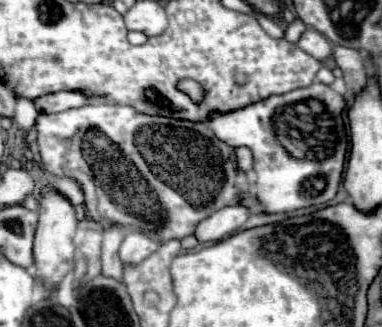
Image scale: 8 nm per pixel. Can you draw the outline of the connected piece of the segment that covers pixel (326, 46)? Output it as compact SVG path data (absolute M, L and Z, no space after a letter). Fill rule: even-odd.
M308 28L308 30L300 36L298 46L300 46L306 54L314 56L316 60L326 60L326 58L332 54L332 44L330 44L330 40L326 40L326 36L322 36L322 34L320 34L318 30L314 30L314 28Z

